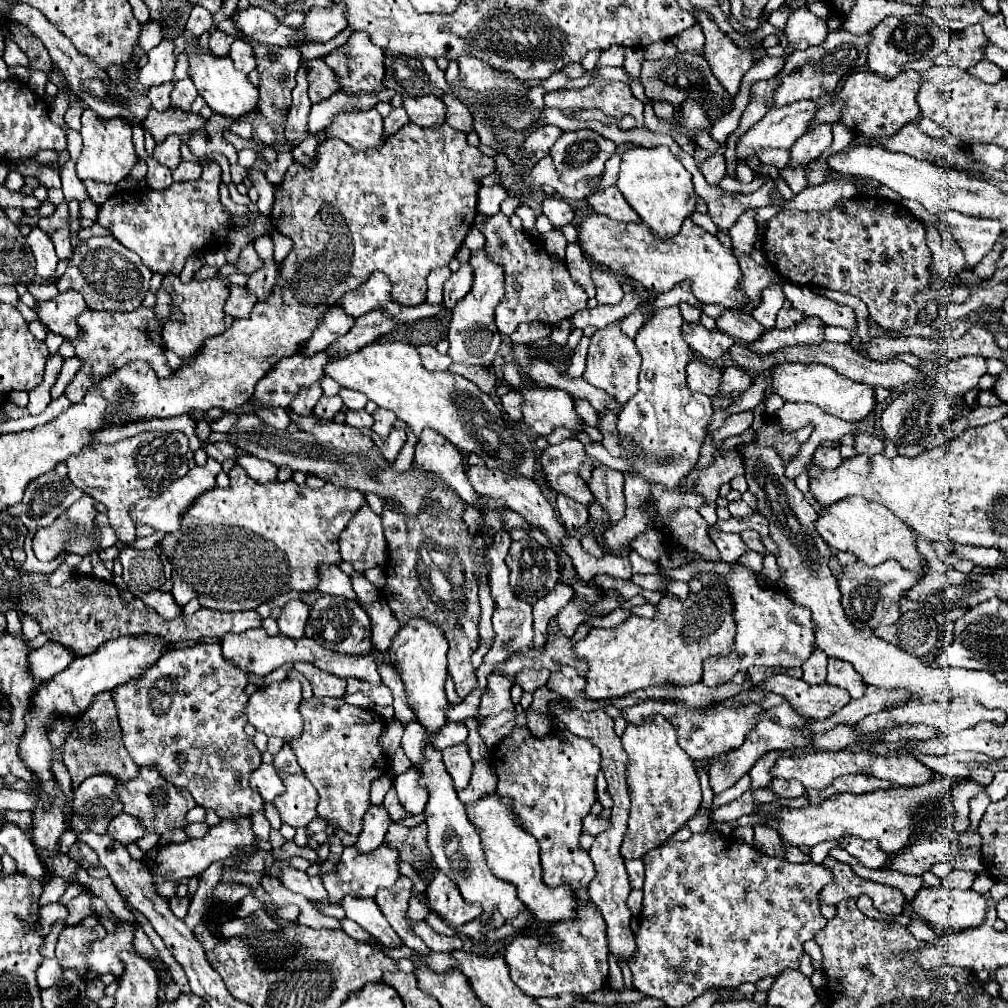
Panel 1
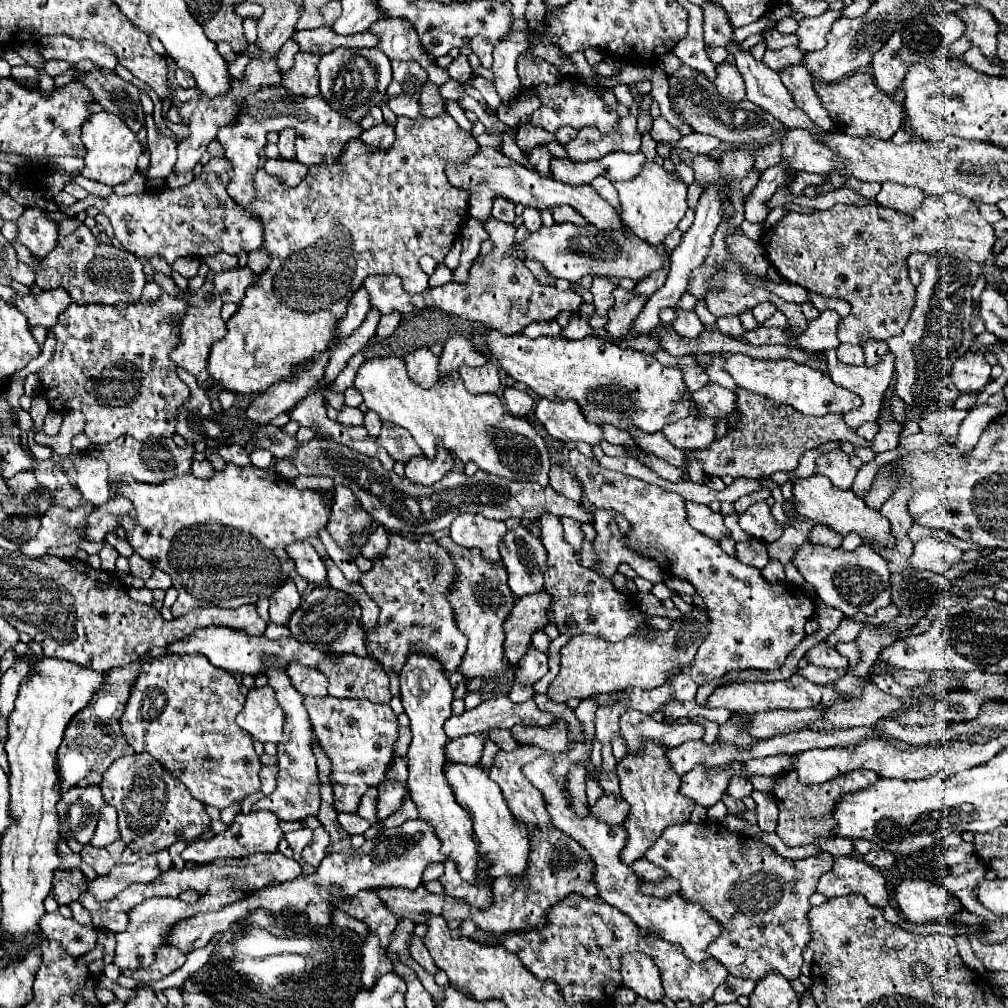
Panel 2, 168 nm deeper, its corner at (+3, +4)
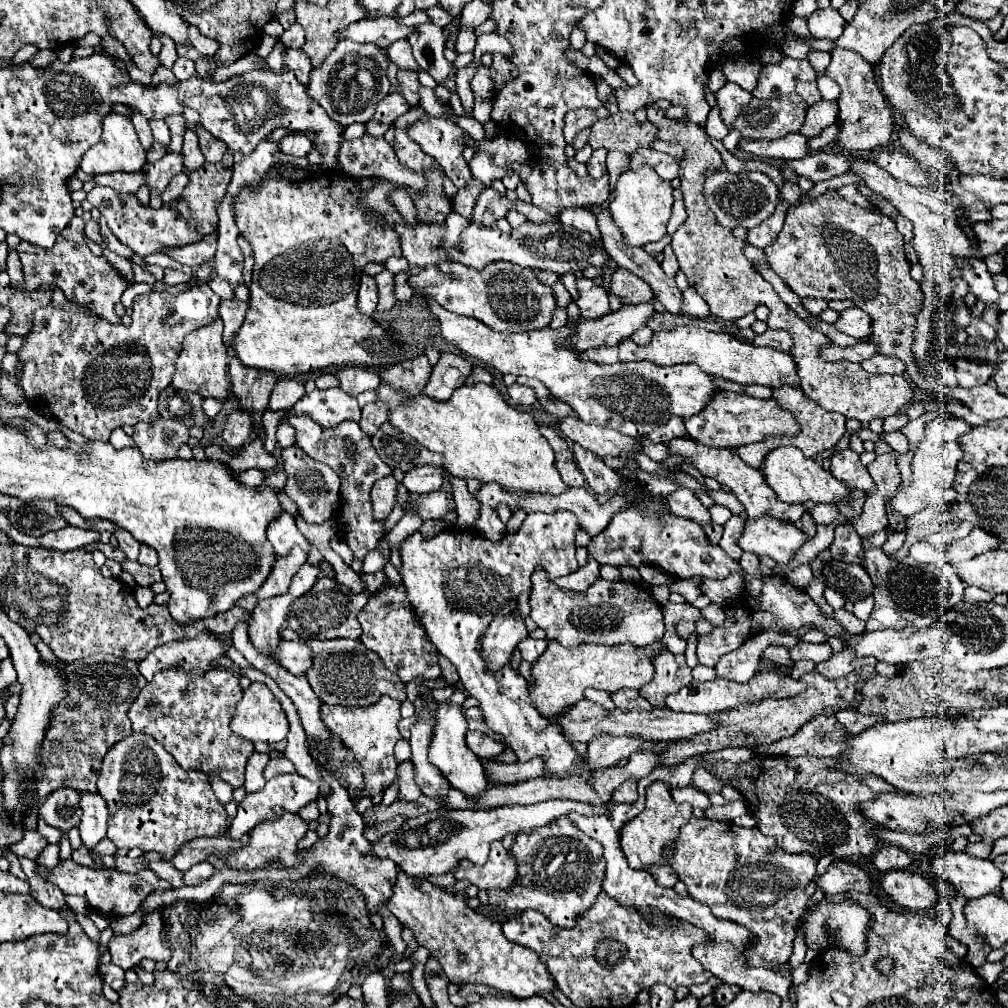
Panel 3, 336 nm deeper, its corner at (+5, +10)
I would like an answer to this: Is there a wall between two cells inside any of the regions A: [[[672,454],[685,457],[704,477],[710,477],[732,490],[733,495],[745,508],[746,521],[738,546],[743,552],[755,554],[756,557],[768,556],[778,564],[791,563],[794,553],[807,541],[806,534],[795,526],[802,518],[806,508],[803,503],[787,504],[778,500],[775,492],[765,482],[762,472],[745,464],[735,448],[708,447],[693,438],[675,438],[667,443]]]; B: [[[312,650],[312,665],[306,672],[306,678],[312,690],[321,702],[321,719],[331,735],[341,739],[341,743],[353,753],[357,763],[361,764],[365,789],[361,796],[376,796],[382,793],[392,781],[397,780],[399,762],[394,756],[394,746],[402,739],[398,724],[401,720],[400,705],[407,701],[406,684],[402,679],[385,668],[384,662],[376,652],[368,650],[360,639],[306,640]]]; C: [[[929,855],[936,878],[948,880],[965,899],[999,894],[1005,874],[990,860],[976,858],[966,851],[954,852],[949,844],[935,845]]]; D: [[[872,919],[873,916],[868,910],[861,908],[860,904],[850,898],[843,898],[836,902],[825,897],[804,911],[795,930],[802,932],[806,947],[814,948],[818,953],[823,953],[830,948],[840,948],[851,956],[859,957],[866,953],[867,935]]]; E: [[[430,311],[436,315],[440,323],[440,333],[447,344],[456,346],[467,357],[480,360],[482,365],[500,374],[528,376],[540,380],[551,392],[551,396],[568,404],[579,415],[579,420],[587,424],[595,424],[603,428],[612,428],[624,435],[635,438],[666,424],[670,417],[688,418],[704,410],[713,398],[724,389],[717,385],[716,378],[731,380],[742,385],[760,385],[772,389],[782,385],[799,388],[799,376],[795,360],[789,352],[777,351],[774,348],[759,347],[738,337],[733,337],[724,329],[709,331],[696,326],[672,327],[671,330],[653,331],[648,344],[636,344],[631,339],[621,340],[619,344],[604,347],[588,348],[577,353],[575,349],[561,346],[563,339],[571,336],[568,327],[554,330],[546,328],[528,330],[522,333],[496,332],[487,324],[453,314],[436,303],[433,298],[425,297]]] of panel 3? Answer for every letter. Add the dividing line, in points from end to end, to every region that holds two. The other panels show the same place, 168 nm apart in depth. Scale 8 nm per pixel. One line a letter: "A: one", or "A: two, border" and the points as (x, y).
A: two, border (747, 519), (768, 514), (782, 521), (794, 523)
B: two, border (401, 702), (385, 694), (374, 703), (359, 707), (328, 703), (321, 704)
C: one
D: one
E: two, border (579, 353), (580, 359), (596, 363), (634, 360), (666, 366), (694, 363), (715, 378)

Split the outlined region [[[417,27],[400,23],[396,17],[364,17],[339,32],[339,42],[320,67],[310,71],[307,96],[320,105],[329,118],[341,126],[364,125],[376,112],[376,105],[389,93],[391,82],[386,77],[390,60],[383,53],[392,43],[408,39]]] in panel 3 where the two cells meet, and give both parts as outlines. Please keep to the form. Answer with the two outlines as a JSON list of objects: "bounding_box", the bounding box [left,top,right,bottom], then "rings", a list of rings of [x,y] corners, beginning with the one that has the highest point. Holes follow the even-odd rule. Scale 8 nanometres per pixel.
[{"bounding_box":[339,17,417,50],"rings":[[[364,17],[358,22],[349,24],[345,30],[341,30],[339,40],[375,44],[380,49],[386,50],[392,43],[408,39],[417,32],[417,27],[405,26],[396,17]]]},{"bounding_box":[307,39,391,126],"rings":[[[342,39],[336,43],[324,63],[310,71],[307,96],[320,105],[329,118],[341,126],[364,125],[376,112],[376,105],[389,93],[391,82],[386,77],[390,60],[379,46]]]}]

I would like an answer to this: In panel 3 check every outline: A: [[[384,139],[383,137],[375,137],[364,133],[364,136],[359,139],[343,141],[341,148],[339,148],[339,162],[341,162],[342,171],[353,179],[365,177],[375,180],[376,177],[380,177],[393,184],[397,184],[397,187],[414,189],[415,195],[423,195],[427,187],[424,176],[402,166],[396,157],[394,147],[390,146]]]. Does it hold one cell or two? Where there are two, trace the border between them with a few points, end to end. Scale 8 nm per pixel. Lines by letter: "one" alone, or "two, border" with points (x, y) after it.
A: one

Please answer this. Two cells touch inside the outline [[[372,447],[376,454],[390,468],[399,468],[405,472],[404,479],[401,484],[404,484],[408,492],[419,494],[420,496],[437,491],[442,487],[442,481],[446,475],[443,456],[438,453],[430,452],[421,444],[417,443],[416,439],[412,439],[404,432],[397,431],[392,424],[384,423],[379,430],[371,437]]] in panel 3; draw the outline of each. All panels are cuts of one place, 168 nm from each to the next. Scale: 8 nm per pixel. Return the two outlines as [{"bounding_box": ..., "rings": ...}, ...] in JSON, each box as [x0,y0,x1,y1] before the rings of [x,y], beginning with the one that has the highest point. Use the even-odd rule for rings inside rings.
[{"bounding_box":[371,423,446,472],"rings":[[[384,423],[371,437],[372,447],[376,454],[390,468],[399,468],[409,472],[412,468],[425,465],[435,465],[446,471],[443,456],[430,452],[416,439],[412,439],[404,432],[397,431],[392,424]]]},{"bounding_box":[401,465,446,496],"rings":[[[425,465],[412,468],[405,474],[401,484],[404,484],[408,492],[422,496],[422,494],[429,494],[442,487],[446,471],[435,465]]]}]

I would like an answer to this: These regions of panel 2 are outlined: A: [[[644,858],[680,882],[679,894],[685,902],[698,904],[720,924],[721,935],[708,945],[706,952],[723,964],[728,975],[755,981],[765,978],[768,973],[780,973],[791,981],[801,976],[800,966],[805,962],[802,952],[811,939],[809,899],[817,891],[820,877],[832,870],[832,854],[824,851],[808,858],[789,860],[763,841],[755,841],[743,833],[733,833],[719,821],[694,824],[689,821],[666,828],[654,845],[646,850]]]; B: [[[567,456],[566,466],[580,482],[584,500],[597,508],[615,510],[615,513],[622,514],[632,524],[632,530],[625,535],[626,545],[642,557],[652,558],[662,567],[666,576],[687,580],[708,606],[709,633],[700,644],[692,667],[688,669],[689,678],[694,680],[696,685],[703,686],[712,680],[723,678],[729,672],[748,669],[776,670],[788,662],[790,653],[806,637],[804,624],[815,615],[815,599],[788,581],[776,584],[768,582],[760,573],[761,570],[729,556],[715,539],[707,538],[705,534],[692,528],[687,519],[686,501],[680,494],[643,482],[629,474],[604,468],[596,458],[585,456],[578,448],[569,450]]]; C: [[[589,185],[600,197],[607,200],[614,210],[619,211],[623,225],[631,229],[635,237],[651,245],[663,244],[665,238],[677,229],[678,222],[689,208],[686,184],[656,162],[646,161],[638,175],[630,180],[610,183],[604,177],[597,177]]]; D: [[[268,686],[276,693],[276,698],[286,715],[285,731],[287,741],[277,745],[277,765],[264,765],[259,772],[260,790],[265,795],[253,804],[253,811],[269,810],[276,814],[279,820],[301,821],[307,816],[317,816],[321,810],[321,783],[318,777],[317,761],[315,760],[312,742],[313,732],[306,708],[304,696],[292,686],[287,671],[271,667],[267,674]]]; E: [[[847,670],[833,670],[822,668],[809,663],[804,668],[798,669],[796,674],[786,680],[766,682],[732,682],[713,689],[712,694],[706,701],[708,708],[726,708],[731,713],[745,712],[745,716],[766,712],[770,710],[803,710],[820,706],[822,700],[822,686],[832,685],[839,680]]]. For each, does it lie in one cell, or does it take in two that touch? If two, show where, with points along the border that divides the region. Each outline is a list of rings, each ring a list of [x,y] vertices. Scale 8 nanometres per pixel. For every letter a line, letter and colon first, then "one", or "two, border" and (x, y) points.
A: one
B: one
C: two, border (613, 183), (612, 185), (618, 194), (619, 210)
D: two, border (277, 765), (275, 788), (265, 795)
E: two, border (796, 673), (814, 683), (822, 685)

